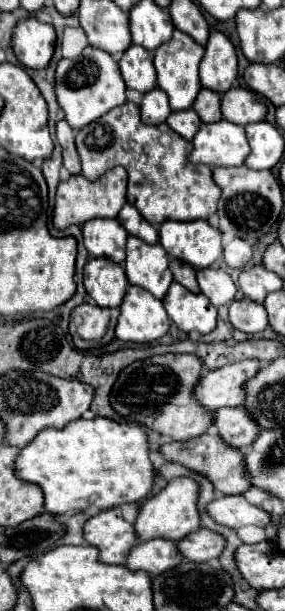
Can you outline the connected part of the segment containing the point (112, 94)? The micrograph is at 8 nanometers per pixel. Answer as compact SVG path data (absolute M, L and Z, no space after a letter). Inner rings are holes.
M87 46L79 58L63 58L55 72L55 96L65 112L65 120L73 130L87 126L89 122L101 118L105 112L125 104L125 82L121 78L119 66L111 54Z

